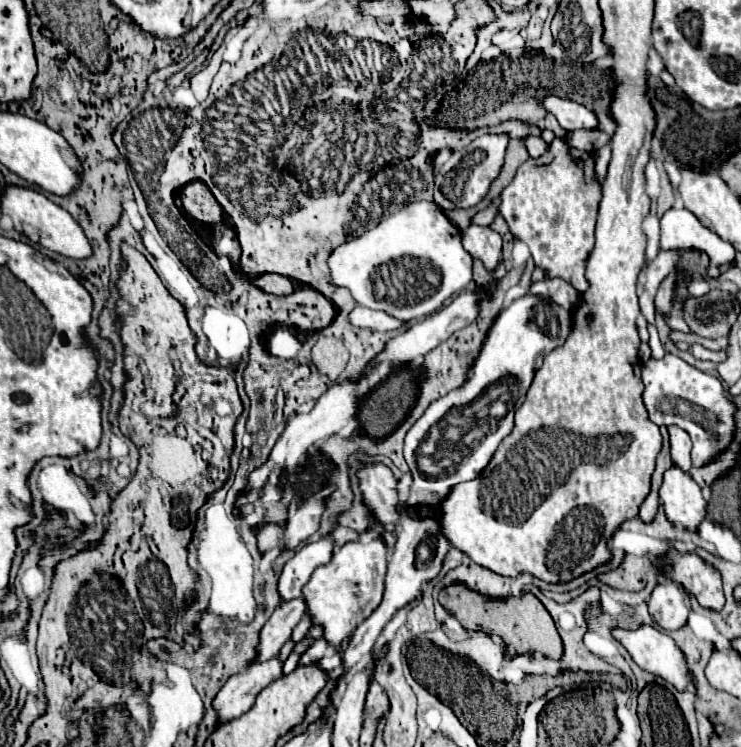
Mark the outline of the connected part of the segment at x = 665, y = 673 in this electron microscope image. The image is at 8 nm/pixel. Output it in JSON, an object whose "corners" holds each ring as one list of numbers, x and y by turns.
{"corners":[[641,624,635,630,629,630,629,628,613,628,611,634,615,636,615,640,619,640,627,648,627,652,631,654,631,658,641,668,645,668,645,670,649,670,653,674,659,674,661,678,669,680,677,690,685,690,687,688,687,682,691,680,691,670,687,668,687,662,685,662,683,652,677,648,677,644,673,642,673,638,669,634,663,634,661,630,657,630,651,624]]}

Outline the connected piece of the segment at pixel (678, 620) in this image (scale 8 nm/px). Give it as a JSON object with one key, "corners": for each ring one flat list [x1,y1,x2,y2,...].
{"corners":[[659,584,651,592,648,610,657,626,666,630,679,630,687,624,691,602,689,596,675,584]]}

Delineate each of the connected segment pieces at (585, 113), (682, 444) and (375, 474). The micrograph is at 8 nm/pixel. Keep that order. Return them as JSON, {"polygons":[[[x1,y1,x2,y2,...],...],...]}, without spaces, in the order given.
{"polygons":[[[553,94,543,96,541,106,545,110,549,110,551,114,555,114,557,122,561,124,561,128,565,130,595,130,597,128,597,118,591,110,587,110,583,104,571,102,569,98,559,98]],[[669,426,669,436,671,436,671,458,673,464,679,466,681,470,691,468,691,438,685,430,679,430,679,426]],[[361,462,355,474,363,496,375,510,379,522,383,522,387,530,393,530,393,520,399,518,395,510,395,506,399,504,399,496,397,480,391,468,387,468,383,462]]]}

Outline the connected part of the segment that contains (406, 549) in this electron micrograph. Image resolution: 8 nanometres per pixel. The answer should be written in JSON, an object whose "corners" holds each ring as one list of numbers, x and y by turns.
{"corners":[[403,516,399,520,399,530,397,530,397,544,395,544,395,552,389,554,389,564,387,564,387,576,385,576,385,594,383,594,383,602,379,604,379,608,351,634,349,646,341,652,343,658,343,674,337,682,337,686,341,686,347,678,347,674,351,672,351,668,361,660,363,654,369,654,375,638,381,634,383,626,391,620,391,616,403,608,405,604,409,604,411,600,415,600,421,594,421,584,429,582,431,578,435,578,441,570,441,562,445,558,449,550,449,542,445,540,445,536,439,530,439,524,435,520,413,520,409,516]]}

